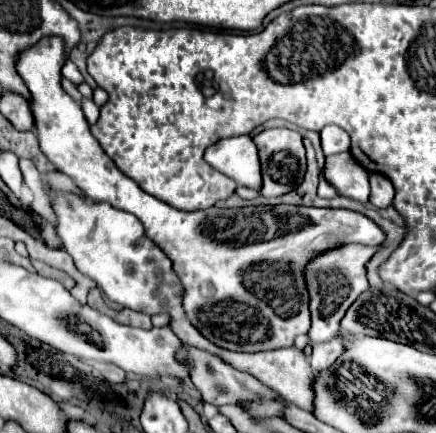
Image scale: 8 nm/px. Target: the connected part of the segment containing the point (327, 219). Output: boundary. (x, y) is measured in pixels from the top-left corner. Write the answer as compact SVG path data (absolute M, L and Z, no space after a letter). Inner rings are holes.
M61 37L41 39L31 51L21 53L17 63L19 75L23 75L33 97L31 109L41 151L57 171L75 181L87 199L133 213L145 225L149 239L161 245L169 259L173 259L175 271L181 275L181 283L185 283L183 309L189 321L209 341L215 341L217 347L251 353L291 347L297 335L309 331L309 295L303 281L305 263L317 251L337 247L337 243L379 245L385 241L385 231L375 221L349 209L267 205L241 209L209 207L207 211L185 213L147 195L133 179L117 171L115 163L93 139L81 107L61 89L63 63ZM273 271L279 273L279 283L267 287L267 281L273 281ZM247 273L253 273L253 281L247 281ZM225 299L231 299L235 307L217 305ZM243 313L245 319L235 319L235 315Z

